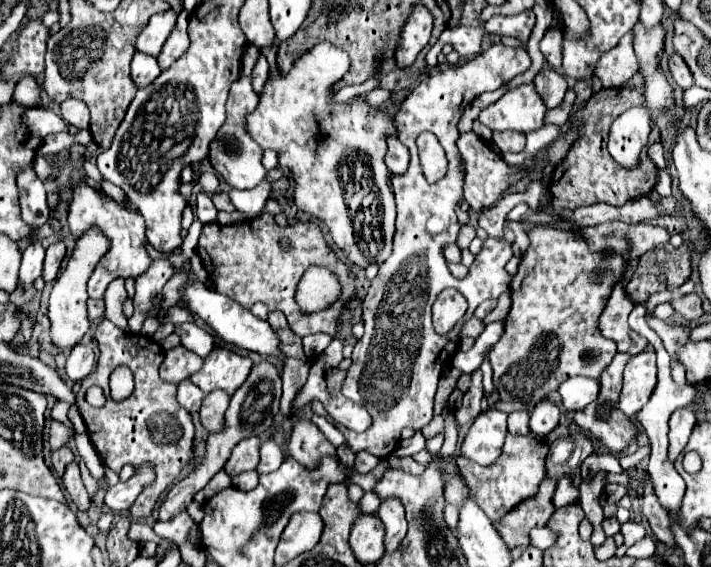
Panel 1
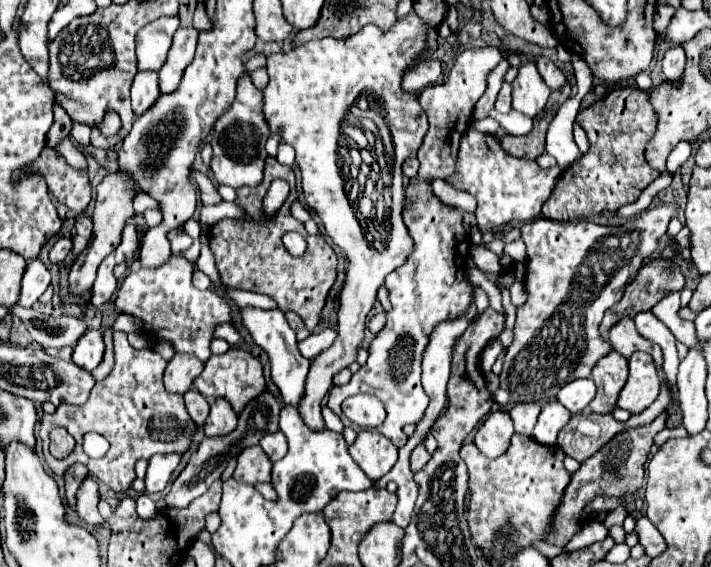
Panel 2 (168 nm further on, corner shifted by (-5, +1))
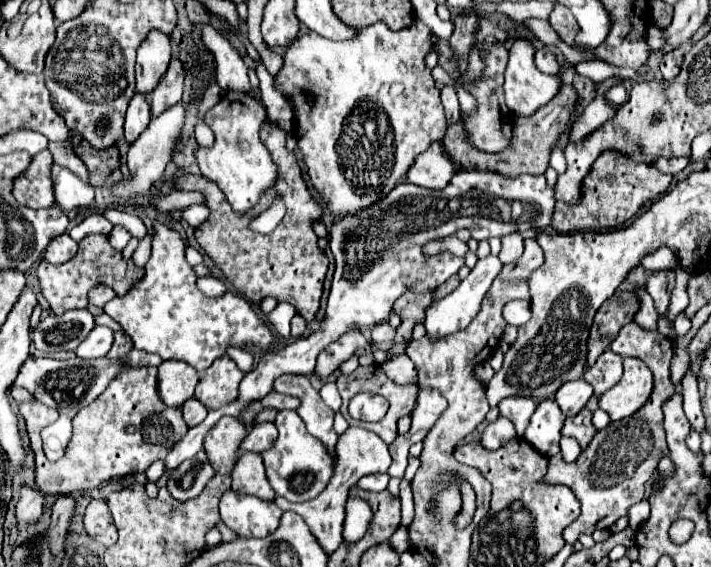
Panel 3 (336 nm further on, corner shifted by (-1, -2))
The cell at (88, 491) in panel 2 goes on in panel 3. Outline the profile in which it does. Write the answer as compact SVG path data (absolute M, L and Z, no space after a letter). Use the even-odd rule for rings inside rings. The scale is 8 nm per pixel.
M93 499L85 511L85 531L105 547L117 543L117 527L103 499Z

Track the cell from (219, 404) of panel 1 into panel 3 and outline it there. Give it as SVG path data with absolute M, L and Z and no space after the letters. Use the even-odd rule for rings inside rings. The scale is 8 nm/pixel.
M221 417L219 425L211 429L205 437L205 455L211 467L219 475L229 475L237 461L237 451L245 439L247 431L243 423L235 417Z

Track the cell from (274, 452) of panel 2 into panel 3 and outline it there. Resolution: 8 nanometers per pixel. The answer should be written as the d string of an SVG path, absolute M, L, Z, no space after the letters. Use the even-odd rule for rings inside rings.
M265 421L265 423L255 423L251 433L245 437L243 441L243 449L245 451L255 451L255 453L261 453L263 449L267 449L277 437L277 427L275 423L271 421Z

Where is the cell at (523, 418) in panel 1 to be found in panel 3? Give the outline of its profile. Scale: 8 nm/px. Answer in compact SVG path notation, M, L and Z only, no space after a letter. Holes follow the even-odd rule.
M507 397L499 403L499 413L513 421L517 435L523 435L527 421L535 413L535 401L531 397Z

